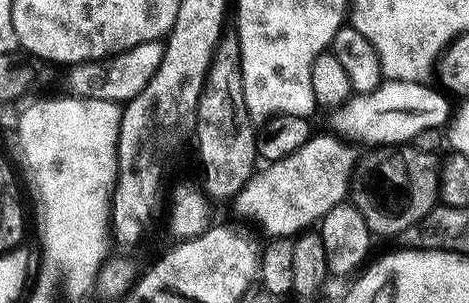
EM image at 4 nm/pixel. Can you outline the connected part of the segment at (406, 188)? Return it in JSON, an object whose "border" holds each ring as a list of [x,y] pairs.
{"border":[[[380,145],[369,155],[361,154],[357,158],[356,165],[352,169],[352,181],[350,184],[350,201],[366,217],[366,225],[371,229],[373,236],[392,235],[398,237],[414,221],[422,221],[430,209],[437,206],[440,194],[440,172],[438,159],[435,154],[423,152],[415,145]]]}

